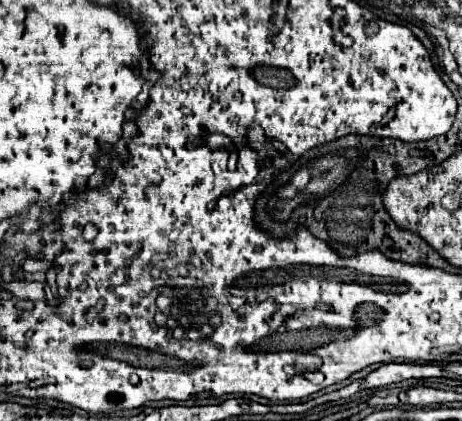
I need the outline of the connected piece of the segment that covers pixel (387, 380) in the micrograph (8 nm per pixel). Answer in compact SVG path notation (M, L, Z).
M384 364L378 370L370 372L364 378L364 388L378 388L378 386L388 386L392 382L400 382L400 380L408 380L408 378L436 378L444 376L442 366L436 364Z

